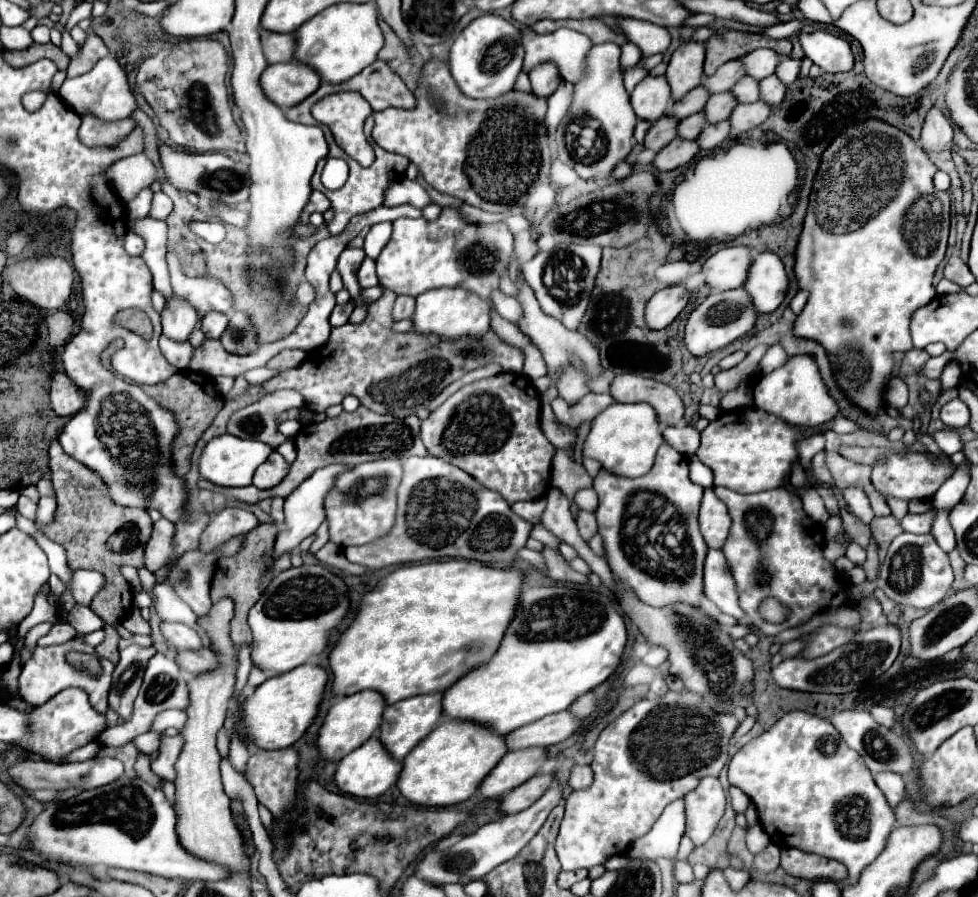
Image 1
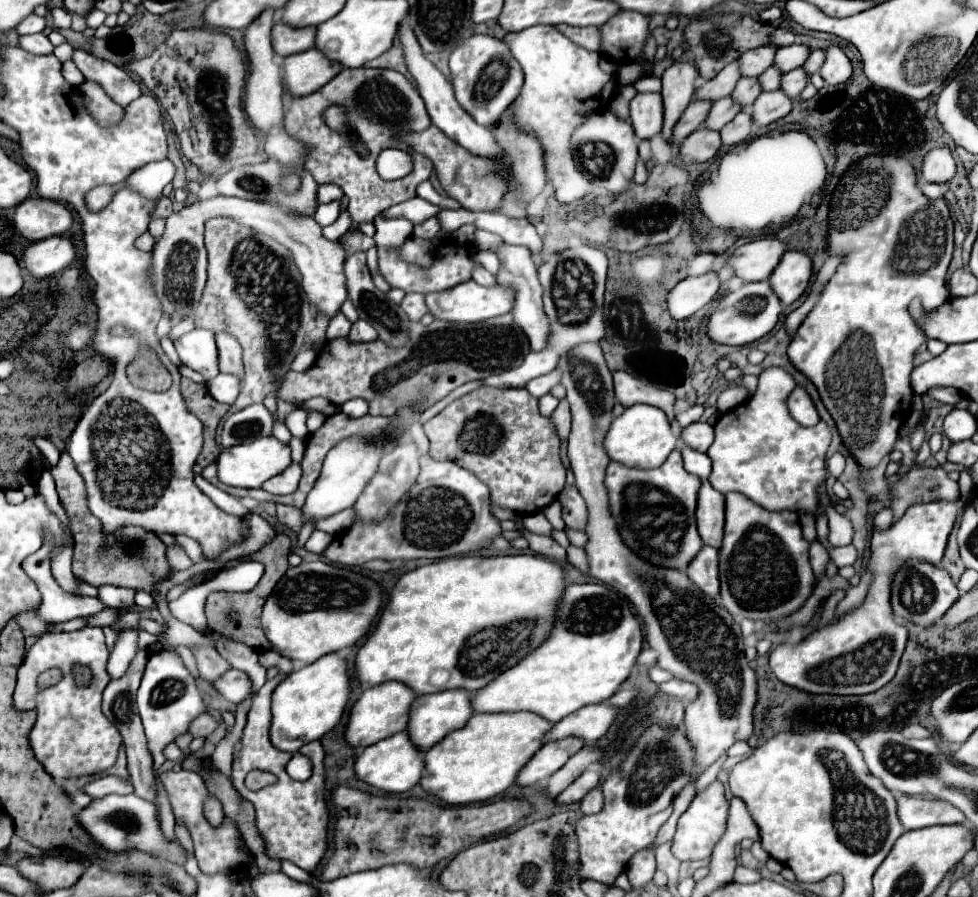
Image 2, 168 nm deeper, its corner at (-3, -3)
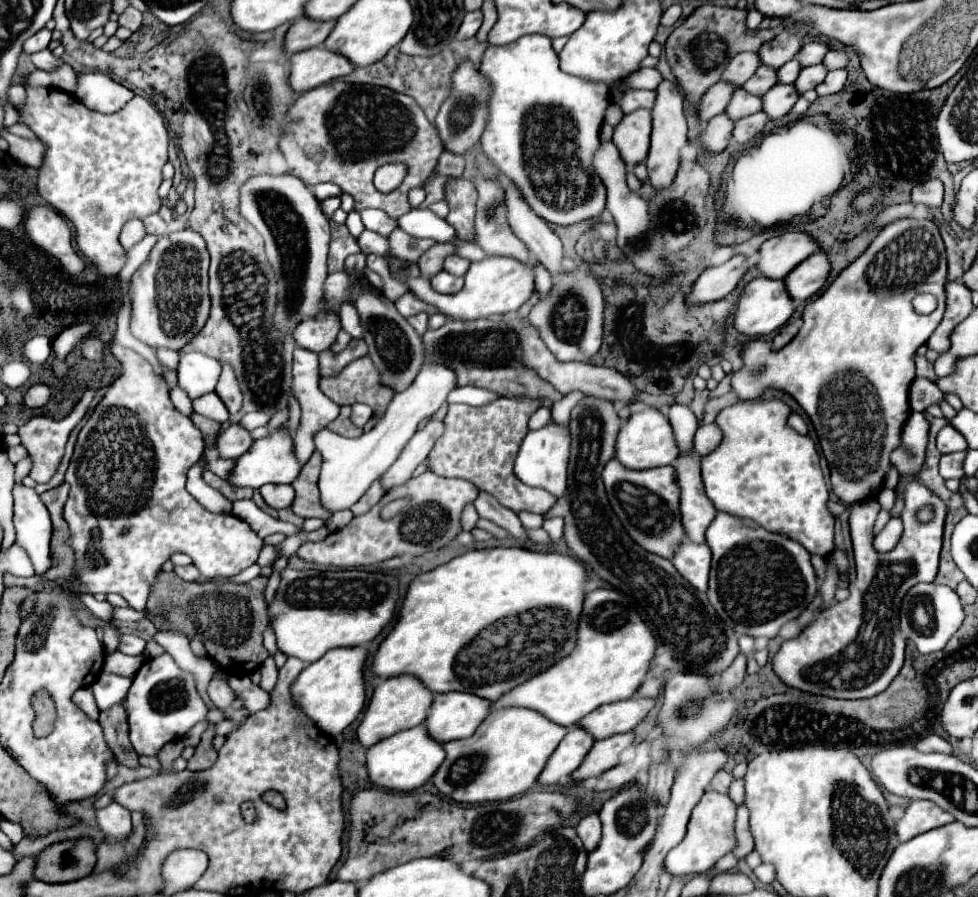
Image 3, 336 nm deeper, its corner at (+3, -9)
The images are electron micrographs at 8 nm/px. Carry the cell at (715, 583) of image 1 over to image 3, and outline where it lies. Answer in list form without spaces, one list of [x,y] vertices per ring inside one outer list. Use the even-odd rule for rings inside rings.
[[[686,540],[678,546],[678,552],[674,552],[672,564],[694,588],[698,588],[700,592],[706,592],[708,574],[710,574],[710,558],[712,558],[712,552],[708,544],[694,544]]]

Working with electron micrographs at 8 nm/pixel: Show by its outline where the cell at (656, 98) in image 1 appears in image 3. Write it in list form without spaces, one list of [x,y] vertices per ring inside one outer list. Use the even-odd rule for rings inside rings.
[[[636,110],[632,114],[626,114],[622,122],[614,128],[612,142],[620,150],[620,158],[624,160],[624,164],[628,164],[628,168],[644,162],[650,146],[650,130],[652,118],[648,110]]]

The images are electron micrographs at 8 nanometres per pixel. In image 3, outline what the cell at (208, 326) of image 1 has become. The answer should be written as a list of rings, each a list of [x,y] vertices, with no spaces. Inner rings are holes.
[[[222,364],[222,374],[220,374],[220,380],[218,380],[218,386],[216,386],[216,394],[220,396],[220,400],[228,408],[230,416],[236,416],[240,412],[242,392],[240,392],[238,380],[234,376],[234,370],[228,364]]]

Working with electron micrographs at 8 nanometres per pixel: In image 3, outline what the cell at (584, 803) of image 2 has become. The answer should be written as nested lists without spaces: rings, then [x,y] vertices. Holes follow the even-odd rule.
[[[588,814],[586,818],[580,820],[578,828],[576,828],[580,840],[584,842],[584,850],[586,854],[594,852],[594,848],[598,846],[598,840],[602,836],[602,830],[600,830],[600,820],[598,820],[598,814]]]

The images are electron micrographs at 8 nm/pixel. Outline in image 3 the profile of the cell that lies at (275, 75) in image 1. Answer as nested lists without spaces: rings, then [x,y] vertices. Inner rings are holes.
[[[316,46],[304,52],[292,54],[292,72],[290,84],[296,92],[314,90],[334,78],[346,76],[354,70],[354,64],[346,60],[346,56],[338,56],[334,52],[326,52],[326,48]]]

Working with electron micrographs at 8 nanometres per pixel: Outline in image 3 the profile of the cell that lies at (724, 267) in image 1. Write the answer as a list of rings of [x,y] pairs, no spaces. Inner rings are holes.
[[[786,232],[766,240],[760,248],[758,270],[768,278],[786,278],[802,260],[818,252],[818,244],[806,232]]]

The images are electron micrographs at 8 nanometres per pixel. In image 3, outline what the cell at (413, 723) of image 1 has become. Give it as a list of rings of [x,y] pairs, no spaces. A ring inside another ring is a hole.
[[[468,692],[436,694],[424,724],[430,736],[444,744],[450,740],[472,736],[482,720],[490,714],[490,710],[490,700]]]

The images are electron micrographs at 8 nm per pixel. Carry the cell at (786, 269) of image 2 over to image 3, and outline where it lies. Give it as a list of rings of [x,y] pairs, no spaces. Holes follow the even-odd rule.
[[[824,252],[812,254],[786,276],[784,282],[786,282],[788,294],[796,302],[808,300],[826,284],[828,272],[830,272],[830,258]]]

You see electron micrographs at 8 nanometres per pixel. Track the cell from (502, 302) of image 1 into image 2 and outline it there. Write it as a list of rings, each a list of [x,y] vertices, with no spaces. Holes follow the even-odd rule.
[[[482,266],[474,270],[472,280],[476,280],[476,282],[482,284],[482,286],[494,286],[494,284],[496,284],[496,278],[494,278],[486,268],[482,268]]]

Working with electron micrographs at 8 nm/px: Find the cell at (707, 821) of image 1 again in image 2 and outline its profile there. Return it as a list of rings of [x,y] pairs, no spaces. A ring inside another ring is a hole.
[[[714,780],[704,792],[696,794],[690,802],[688,810],[678,820],[678,830],[672,840],[672,852],[680,860],[700,860],[708,858],[716,846],[716,842],[722,838],[726,830],[726,816],[728,816],[728,800],[724,786]]]

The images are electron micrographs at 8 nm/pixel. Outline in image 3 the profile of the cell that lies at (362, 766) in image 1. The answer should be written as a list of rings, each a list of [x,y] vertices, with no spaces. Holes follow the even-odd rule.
[[[420,724],[416,728],[402,730],[386,740],[374,744],[372,748],[368,748],[366,764],[368,764],[370,780],[374,784],[390,788],[390,790],[408,792],[408,790],[420,788],[426,780],[430,780],[434,776],[434,772],[440,768],[440,764],[444,762],[444,758],[446,758],[446,752],[444,752],[442,744],[436,742],[432,736],[428,736],[426,726]]]

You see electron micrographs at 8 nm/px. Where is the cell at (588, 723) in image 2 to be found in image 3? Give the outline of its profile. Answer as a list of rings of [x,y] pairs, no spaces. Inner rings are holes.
[[[630,698],[622,702],[612,702],[596,708],[578,724],[586,728],[594,738],[604,740],[614,734],[634,730],[646,714],[656,706],[658,698]]]

